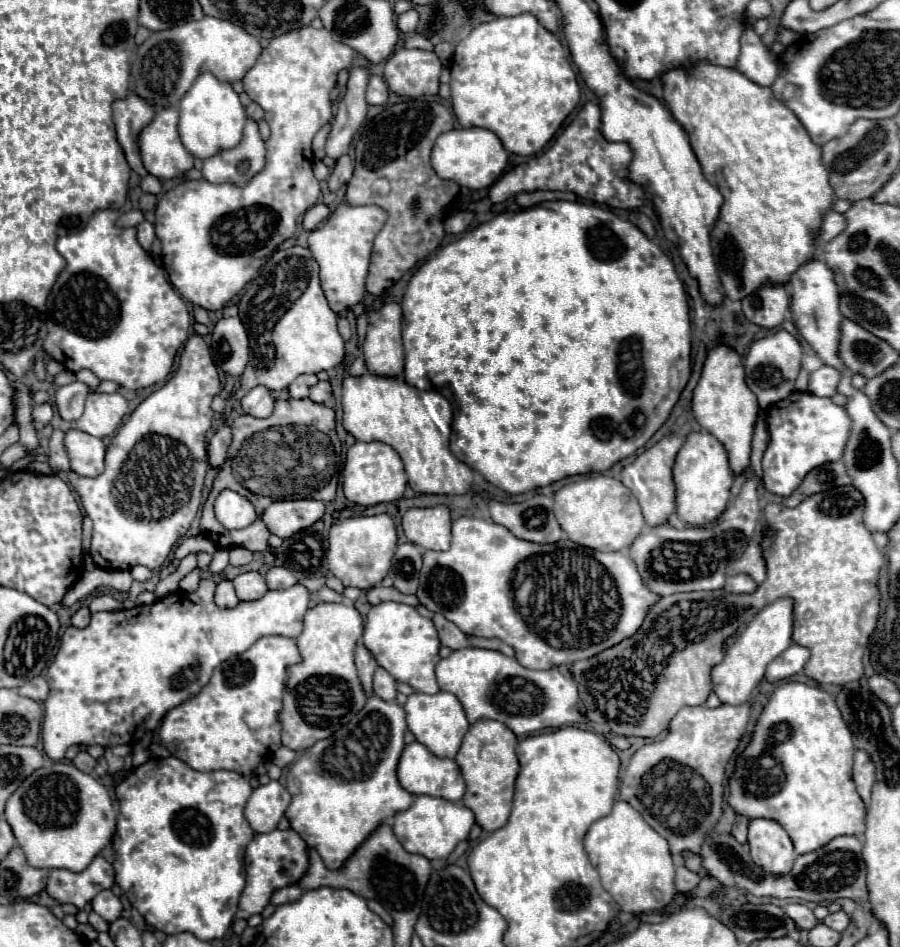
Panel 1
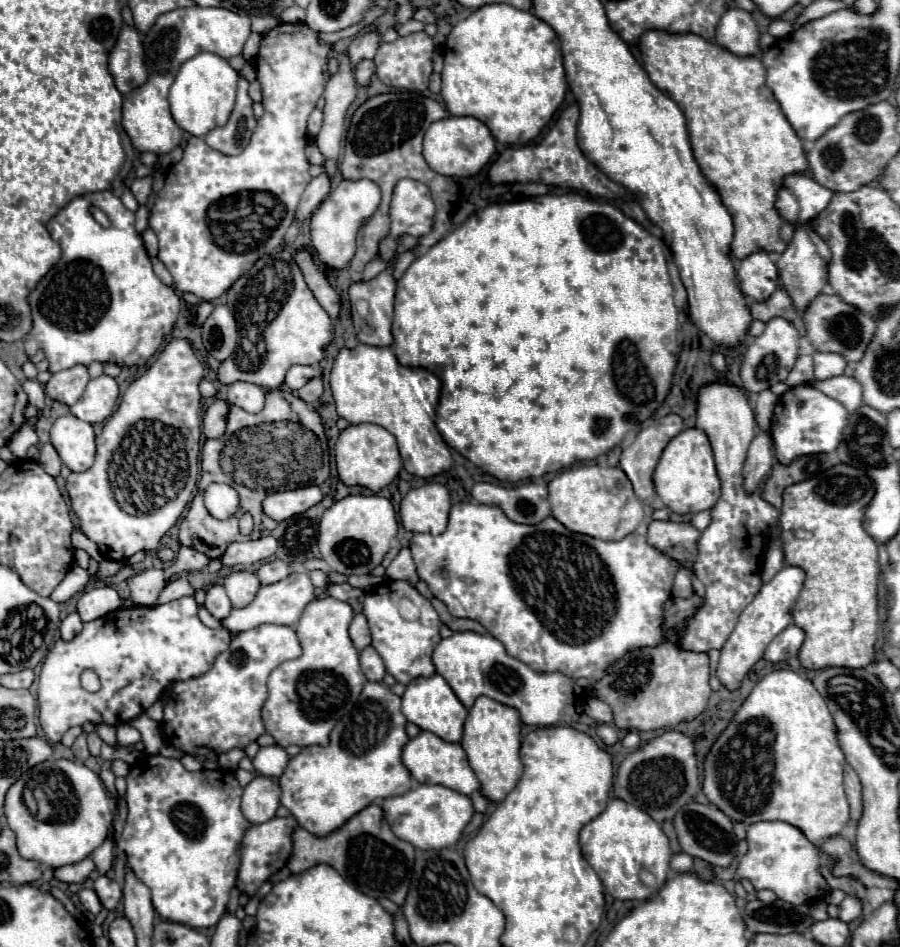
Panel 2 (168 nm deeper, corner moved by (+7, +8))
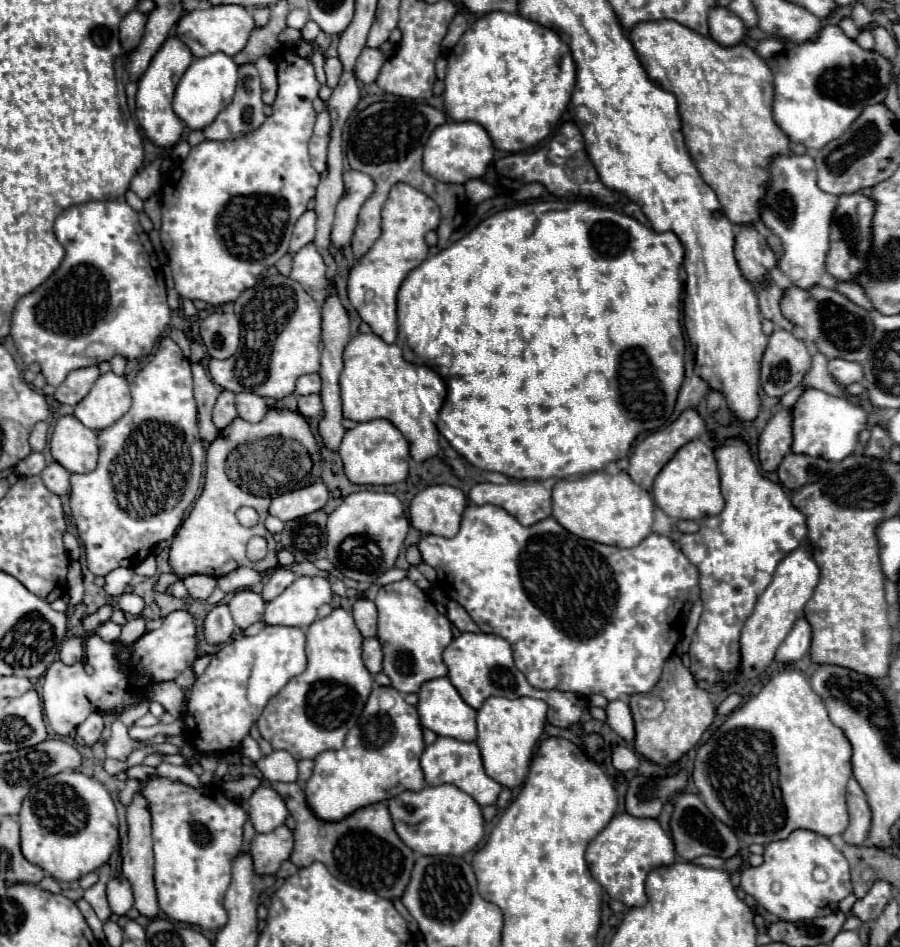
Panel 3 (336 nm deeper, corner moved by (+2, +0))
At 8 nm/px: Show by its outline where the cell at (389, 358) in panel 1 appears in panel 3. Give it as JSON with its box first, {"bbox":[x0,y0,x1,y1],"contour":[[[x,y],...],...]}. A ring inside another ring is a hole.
{"bbox":[347,183,441,343],"contour":[[[397,183],[383,205],[381,237],[367,251],[367,255],[353,265],[349,273],[347,289],[351,305],[357,309],[359,317],[371,327],[371,331],[385,339],[385,343],[395,343],[397,339],[397,291],[409,271],[425,261],[425,233],[435,231],[439,227],[439,221],[441,213],[433,199],[407,183]]]}

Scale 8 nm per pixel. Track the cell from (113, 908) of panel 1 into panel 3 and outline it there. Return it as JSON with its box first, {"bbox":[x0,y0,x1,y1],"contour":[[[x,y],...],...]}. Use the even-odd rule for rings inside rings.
{"bbox":[107,879,133,915],"contour":[[[111,879],[107,883],[107,899],[109,899],[109,907],[113,913],[117,915],[125,915],[129,913],[129,909],[133,907],[133,891],[127,879]]]}

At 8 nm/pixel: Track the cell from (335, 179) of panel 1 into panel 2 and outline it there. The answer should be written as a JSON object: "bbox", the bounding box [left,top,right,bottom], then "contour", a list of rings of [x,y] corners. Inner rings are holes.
{"bbox":[296,175,330,221],"contour":[[[318,175],[310,181],[310,185],[306,187],[304,195],[300,197],[298,209],[296,209],[296,221],[306,221],[312,217],[312,213],[316,211],[316,207],[326,199],[326,195],[330,193],[330,179],[328,175]]]}

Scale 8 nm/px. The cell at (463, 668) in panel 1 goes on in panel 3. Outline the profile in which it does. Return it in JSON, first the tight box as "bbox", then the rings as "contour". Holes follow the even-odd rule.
{"bbox":[443,633,587,729],"contour":[[[461,633],[461,637],[453,639],[449,643],[449,647],[445,647],[443,661],[445,661],[447,669],[449,669],[449,679],[451,679],[453,687],[457,687],[459,695],[473,709],[479,709],[483,705],[483,701],[487,697],[491,697],[491,695],[495,695],[495,697],[509,697],[509,699],[515,699],[515,697],[535,697],[535,699],[543,699],[549,705],[547,723],[553,723],[555,727],[563,727],[563,729],[569,727],[569,725],[579,723],[583,711],[587,709],[587,699],[583,695],[577,695],[573,691],[541,691],[541,689],[535,689],[533,685],[529,685],[525,675],[513,663],[509,643],[505,639],[501,639],[501,637],[497,637],[497,635]],[[557,703],[565,703],[563,711],[557,709]],[[567,705],[569,705],[569,713],[567,713]]]}

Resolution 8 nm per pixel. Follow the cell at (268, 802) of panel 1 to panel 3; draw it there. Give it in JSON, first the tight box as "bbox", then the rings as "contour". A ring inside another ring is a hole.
{"bbox":[249,787,287,833],"contour":[[[257,787],[253,795],[249,797],[249,817],[257,833],[269,833],[275,827],[283,825],[287,813],[285,801],[279,797],[279,793],[271,787]]]}

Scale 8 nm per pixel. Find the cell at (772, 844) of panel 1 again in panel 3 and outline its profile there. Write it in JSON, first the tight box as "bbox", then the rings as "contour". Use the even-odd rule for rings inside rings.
{"bbox":[741,831,851,921],"contour":[[[793,831],[789,839],[765,845],[763,863],[759,867],[749,867],[741,873],[741,887],[751,895],[757,905],[767,909],[785,921],[803,921],[837,911],[837,905],[843,897],[851,895],[851,879],[847,859],[833,847],[833,843],[813,831]],[[823,867],[827,873],[825,881],[817,881],[813,871]]]}

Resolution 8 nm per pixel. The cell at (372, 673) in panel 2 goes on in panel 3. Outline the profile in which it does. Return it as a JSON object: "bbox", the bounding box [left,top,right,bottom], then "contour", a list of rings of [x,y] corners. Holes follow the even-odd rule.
{"bbox":[363,637,383,675],"contour":[[[373,637],[373,639],[365,639],[363,641],[363,661],[365,661],[365,667],[371,675],[377,675],[381,673],[383,669],[383,651],[381,651],[381,643]]]}

